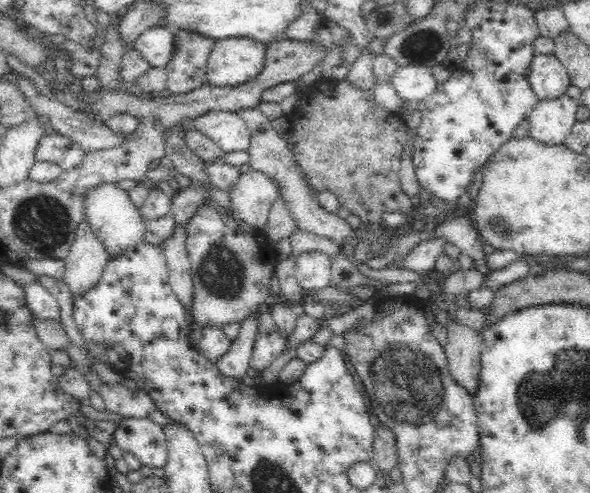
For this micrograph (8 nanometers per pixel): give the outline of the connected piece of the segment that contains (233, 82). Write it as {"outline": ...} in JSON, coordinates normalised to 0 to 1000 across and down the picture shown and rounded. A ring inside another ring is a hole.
{"outline":[[[422,75],[364,81],[349,134],[353,170],[400,176],[432,158],[449,134],[451,91]]]}

